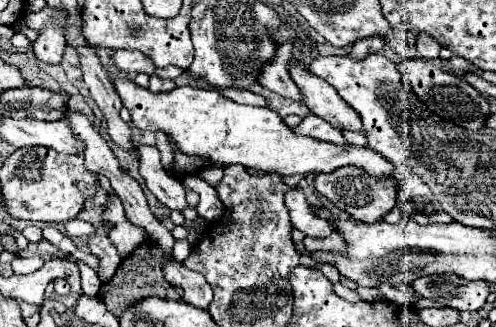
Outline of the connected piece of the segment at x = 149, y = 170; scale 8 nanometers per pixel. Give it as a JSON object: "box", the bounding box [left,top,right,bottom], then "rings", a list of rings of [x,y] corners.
{"box":[140,146,198,221],"rings":[[[140,146],[140,176],[146,182],[146,188],[170,210],[181,211],[187,220],[195,221],[198,214],[195,207],[188,205],[186,191],[181,182],[168,176],[158,162],[158,148]]]}

